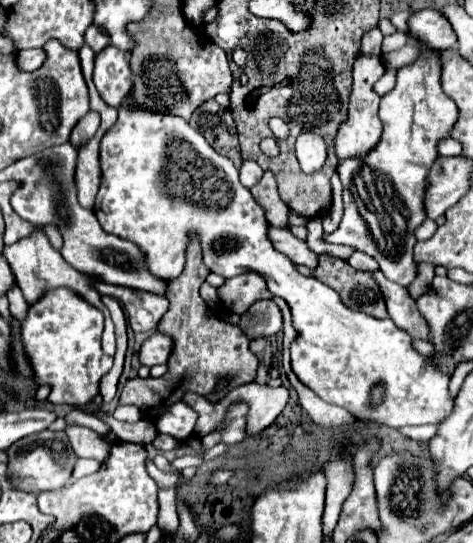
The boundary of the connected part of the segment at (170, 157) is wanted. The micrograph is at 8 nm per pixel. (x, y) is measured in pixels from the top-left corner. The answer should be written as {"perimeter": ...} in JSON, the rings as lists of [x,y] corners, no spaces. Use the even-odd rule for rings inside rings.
{"perimeter":[[[122,106],[120,112],[118,112],[116,124],[104,134],[104,138],[102,138],[102,142],[100,142],[100,164],[102,164],[102,186],[100,186],[100,192],[98,192],[98,196],[96,196],[94,212],[96,212],[96,216],[98,216],[98,220],[100,220],[100,226],[104,228],[104,232],[114,234],[114,236],[118,236],[118,238],[122,238],[122,240],[134,242],[134,244],[140,248],[140,252],[144,254],[144,258],[146,258],[146,268],[150,270],[150,274],[156,276],[158,280],[164,280],[164,282],[170,282],[170,280],[178,278],[183,271],[186,261],[186,242],[188,242],[188,234],[190,234],[190,232],[196,232],[196,234],[200,236],[200,240],[204,240],[206,266],[208,266],[212,272],[218,272],[222,278],[232,278],[232,276],[238,276],[238,274],[244,274],[244,272],[256,272],[256,274],[260,274],[260,276],[266,280],[268,290],[272,292],[272,296],[284,298],[284,300],[288,302],[290,310],[292,310],[292,322],[294,322],[294,330],[296,330],[296,338],[292,340],[292,346],[290,346],[290,352],[292,352],[292,370],[294,370],[294,374],[298,376],[298,380],[300,380],[302,384],[310,386],[310,390],[314,390],[322,400],[326,400],[326,402],[330,402],[330,404],[334,404],[334,406],[342,406],[342,408],[350,410],[360,422],[366,422],[366,424],[380,424],[380,426],[388,426],[388,428],[414,426],[414,424],[440,424],[440,422],[446,418],[446,414],[450,414],[450,410],[452,410],[452,406],[454,406],[454,402],[452,402],[452,398],[450,398],[450,394],[448,394],[448,382],[450,382],[450,378],[444,376],[438,368],[434,368],[434,364],[432,364],[428,358],[420,356],[420,354],[412,348],[412,344],[410,344],[410,334],[404,332],[404,330],[400,330],[390,318],[378,320],[378,318],[370,318],[368,314],[354,312],[354,310],[350,310],[350,308],[346,308],[346,306],[342,304],[340,296],[338,296],[330,286],[318,282],[314,276],[302,276],[302,274],[296,270],[294,262],[290,262],[288,256],[284,256],[282,252],[278,252],[278,250],[272,246],[272,242],[266,238],[266,226],[268,226],[268,222],[266,222],[266,218],[264,218],[264,210],[256,204],[256,200],[252,198],[250,190],[244,188],[244,186],[240,184],[240,180],[238,180],[238,170],[236,170],[236,166],[232,164],[232,160],[226,158],[226,156],[222,156],[222,154],[218,154],[218,152],[206,142],[206,138],[204,138],[200,132],[196,132],[194,128],[190,128],[188,122],[184,122],[184,120],[178,118],[178,116],[150,114],[148,110],[140,110],[140,108],[128,110],[128,108]],[[376,386],[382,386],[382,388],[384,388],[384,398],[382,398],[382,402],[378,402],[378,404],[372,402],[372,390],[374,390]]]}

